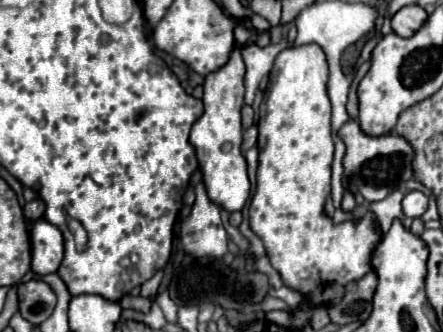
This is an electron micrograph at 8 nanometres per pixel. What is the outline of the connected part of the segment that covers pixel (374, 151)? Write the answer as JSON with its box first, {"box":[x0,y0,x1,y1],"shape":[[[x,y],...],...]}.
{"box":[338,121,414,201],"shape":[[[348,121],[338,131],[340,139],[346,145],[344,157],[344,189],[360,193],[366,201],[380,201],[402,183],[412,179],[412,157],[414,151],[406,139],[396,133],[372,137],[360,129],[358,121]]]}

